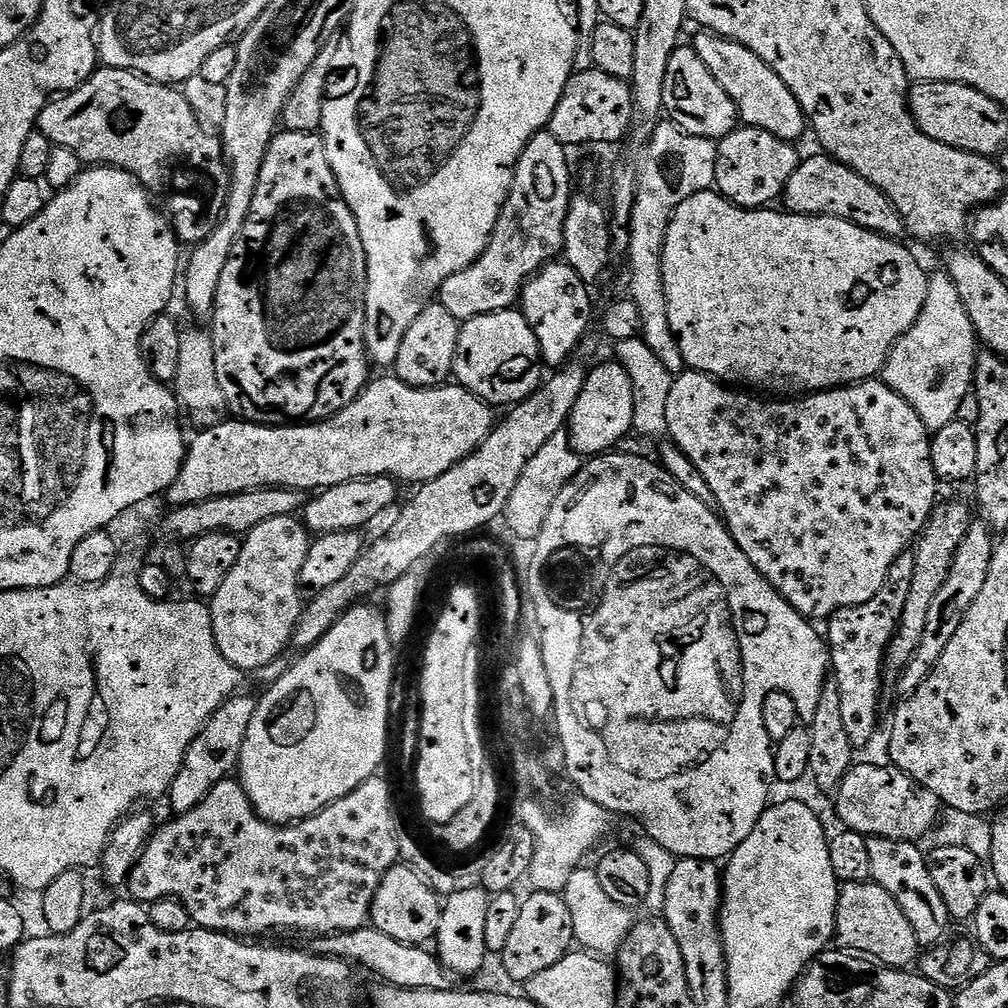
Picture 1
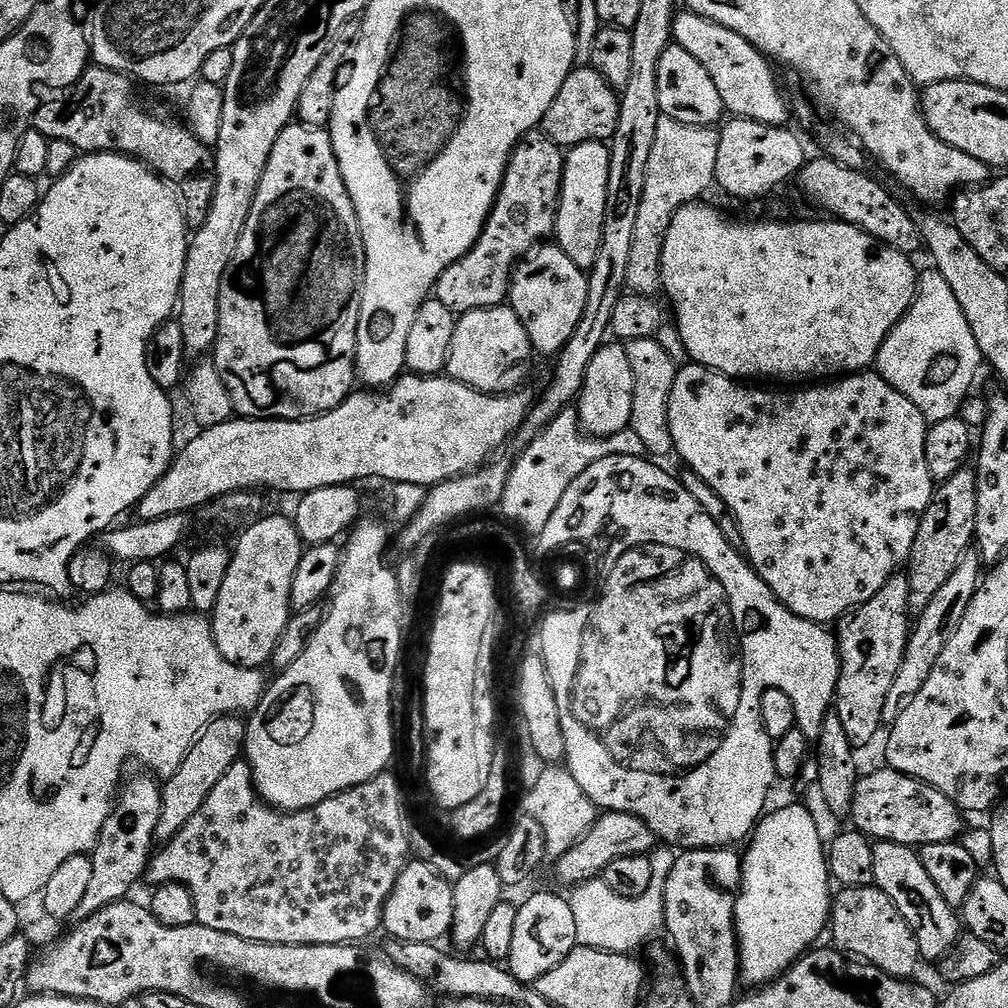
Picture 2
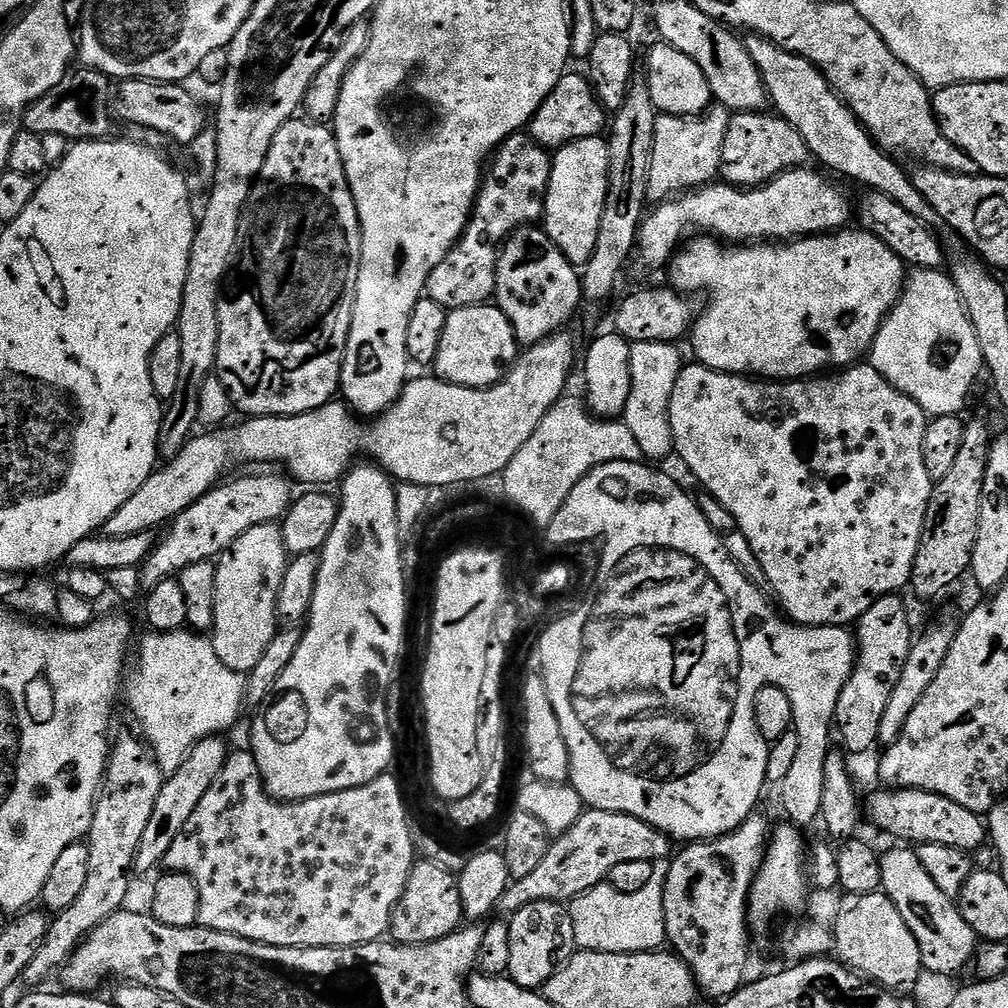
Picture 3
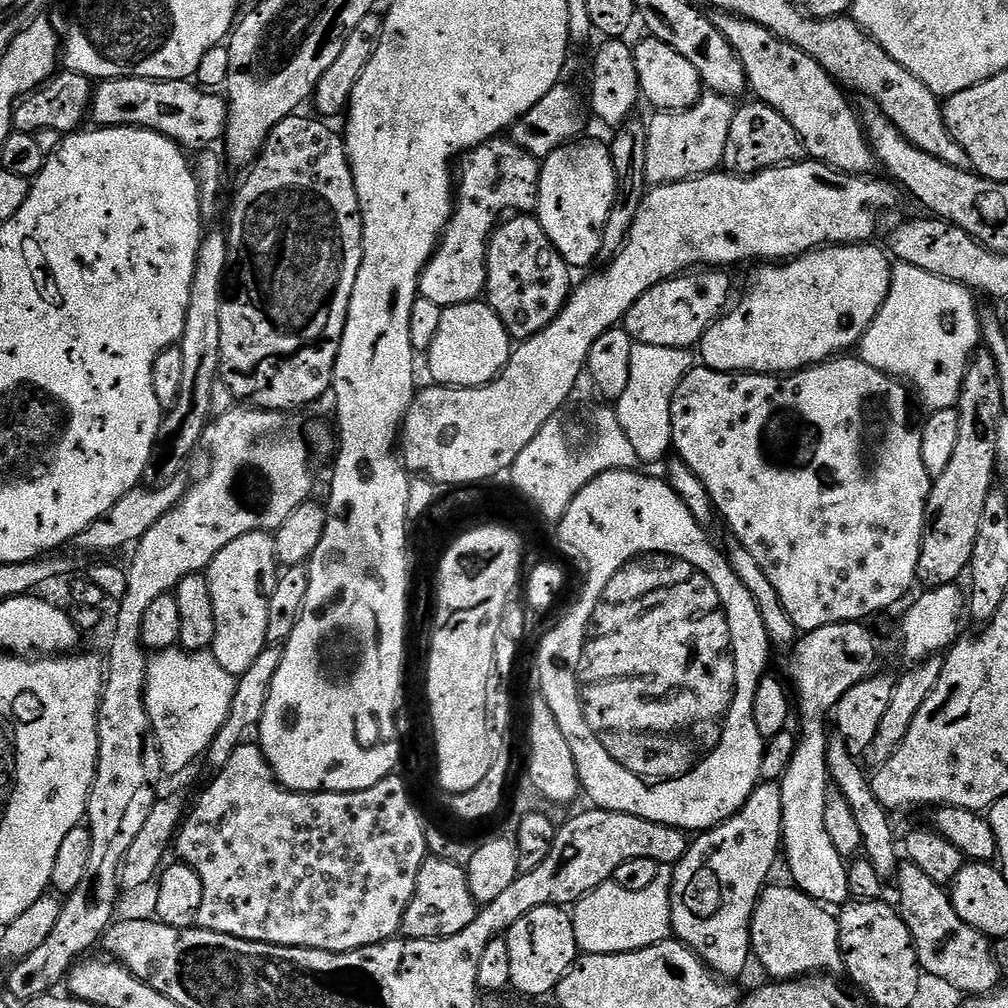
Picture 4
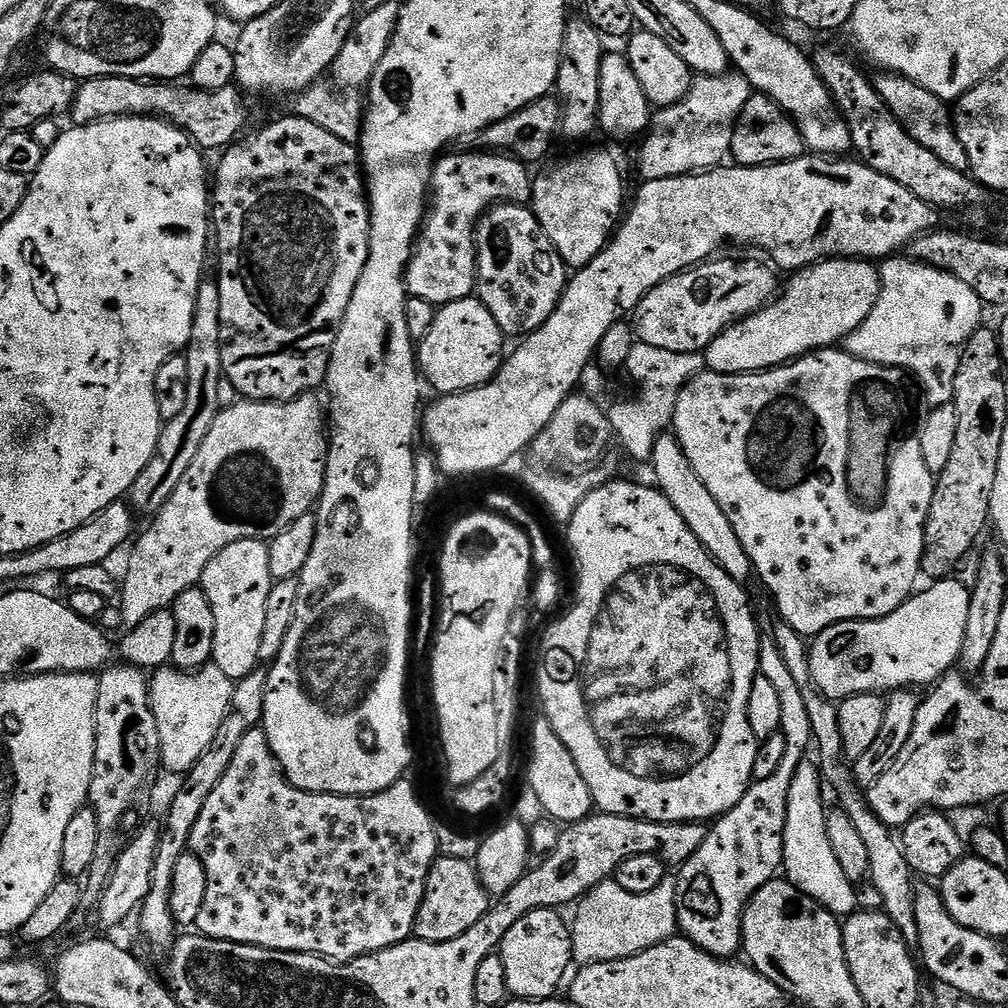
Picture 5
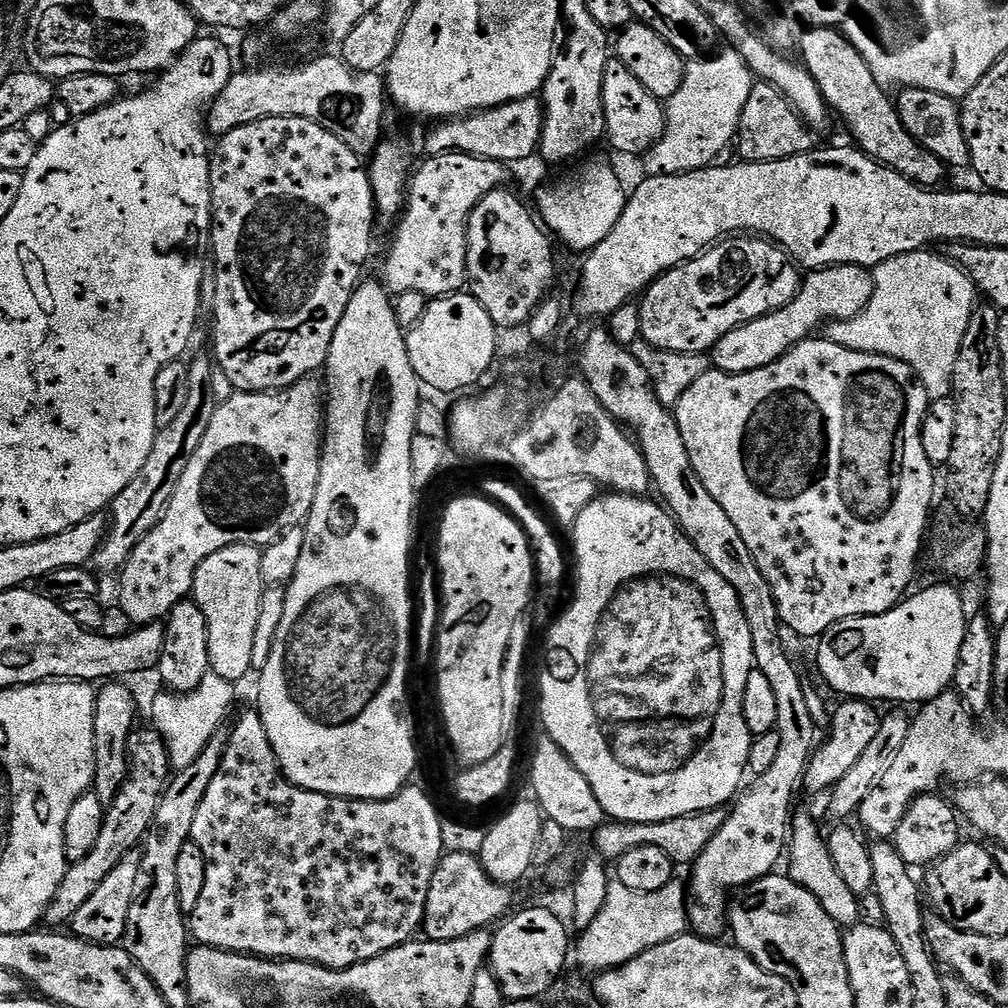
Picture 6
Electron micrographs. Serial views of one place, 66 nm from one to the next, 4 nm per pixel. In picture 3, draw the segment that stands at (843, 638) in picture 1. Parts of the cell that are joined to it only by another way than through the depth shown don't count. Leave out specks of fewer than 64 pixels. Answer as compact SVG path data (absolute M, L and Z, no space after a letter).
M893 594L878 598L878 602L874 602L874 606L870 606L870 610L866 610L854 625L856 665L846 686L842 686L842 694L838 694L834 721L838 740L845 744L843 747L849 753L868 752L877 747L882 714L890 703L894 686L898 686L898 678L902 678L902 666L906 666L906 658L910 658L914 633L902 597Z

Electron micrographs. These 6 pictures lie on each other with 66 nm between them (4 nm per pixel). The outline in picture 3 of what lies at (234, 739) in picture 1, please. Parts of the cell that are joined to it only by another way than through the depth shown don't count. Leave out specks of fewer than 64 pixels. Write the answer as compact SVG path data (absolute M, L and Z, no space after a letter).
M217 734L199 740L188 751L182 766L178 766L178 770L165 779L162 790L158 790L158 802L154 802L154 814L150 814L150 822L142 833L142 842L138 842L138 854L134 865L137 873L139 871L155 873L157 871L155 868L159 869L163 865L174 838L178 838L178 833L182 831L182 826L186 826L190 814L194 814L198 802L206 798L206 790L210 790L210 786L214 786L214 782L222 774L222 766L230 755L230 747L228 748L224 739L223 735Z

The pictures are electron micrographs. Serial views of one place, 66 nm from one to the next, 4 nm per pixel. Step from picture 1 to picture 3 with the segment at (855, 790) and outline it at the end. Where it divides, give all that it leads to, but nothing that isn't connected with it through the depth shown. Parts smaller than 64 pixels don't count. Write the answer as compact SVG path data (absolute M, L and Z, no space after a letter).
M917 788L879 789L866 800L866 816L872 819L876 828L881 828L888 836L897 836L897 841L907 842L915 846L926 842L938 842L938 846L954 846L954 850L962 850L974 854L986 843L990 833L986 820L979 812L966 810L966 806L958 806L958 802L950 802L950 798L942 798L942 794L934 794Z

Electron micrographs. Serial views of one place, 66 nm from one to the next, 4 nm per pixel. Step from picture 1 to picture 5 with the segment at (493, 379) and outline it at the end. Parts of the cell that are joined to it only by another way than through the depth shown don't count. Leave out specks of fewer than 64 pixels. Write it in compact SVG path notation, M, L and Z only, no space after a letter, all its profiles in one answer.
M478 298L441 304L436 309L434 326L418 341L418 371L436 394L465 392L493 380L506 359L506 337L494 322L494 314Z

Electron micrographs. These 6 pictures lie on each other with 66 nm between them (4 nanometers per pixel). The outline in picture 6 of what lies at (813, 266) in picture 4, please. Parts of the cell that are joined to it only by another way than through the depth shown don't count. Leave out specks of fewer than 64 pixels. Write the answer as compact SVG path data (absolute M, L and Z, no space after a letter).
M838 264L835 268L825 268L815 274L803 277L796 297L785 308L766 314L749 324L730 330L710 353L711 367L718 372L742 374L770 366L780 360L801 340L809 339L816 327L827 325L834 320L854 318L870 302L874 276L867 268L853 264Z

